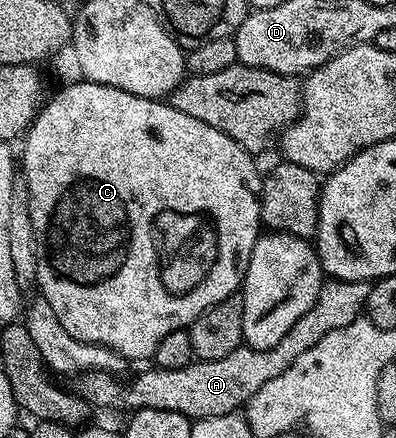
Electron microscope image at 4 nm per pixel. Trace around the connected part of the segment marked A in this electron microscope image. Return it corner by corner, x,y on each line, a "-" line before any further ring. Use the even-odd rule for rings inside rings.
325,279
320,286
320,293
310,310
290,326
290,330
274,346
269,348
250,348
241,346
230,350
226,358
193,362
182,370
166,370
149,366
140,372
129,384
120,388
119,375
111,372
82,372
71,381
71,391
76,392
93,409
116,408
121,404
127,410
153,408
154,410
174,410
193,421
202,420
206,416
221,416
227,412
243,409
248,400
270,378
278,378
282,370
286,370
314,342
326,338
330,330
342,330
342,326
350,326
350,322
361,319
365,311
372,284
367,280
333,280

